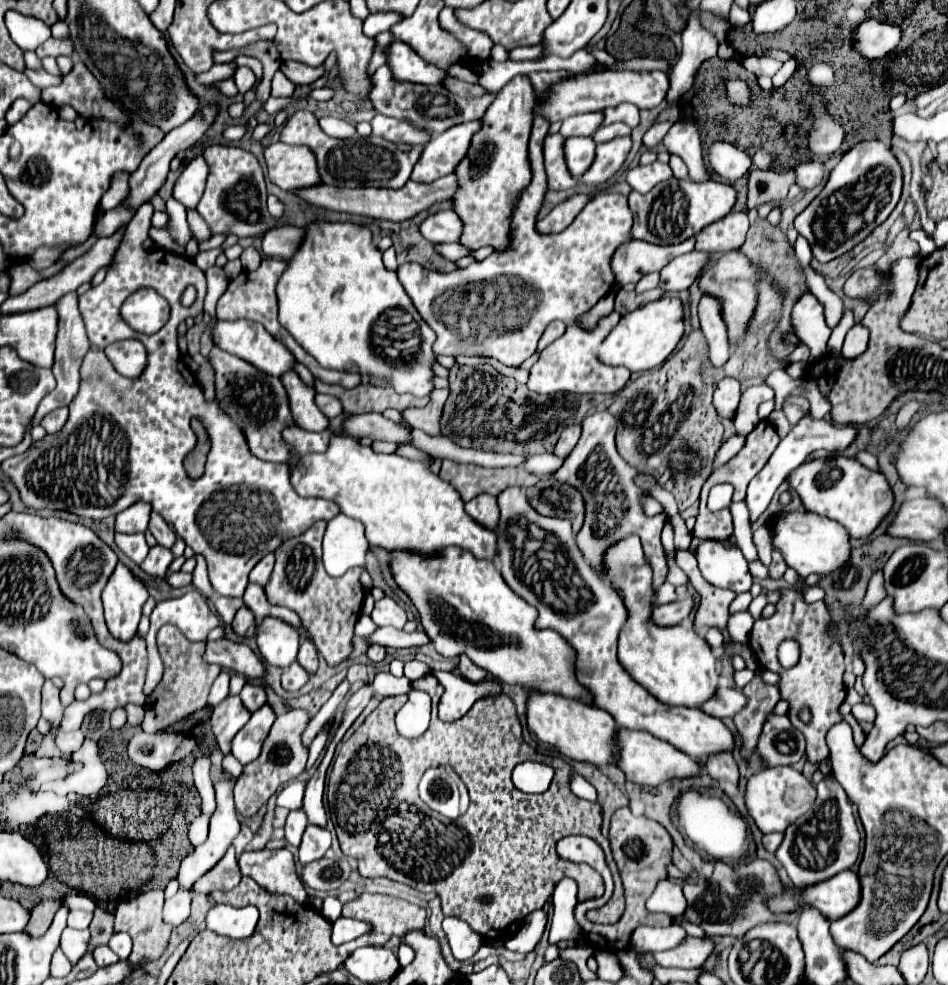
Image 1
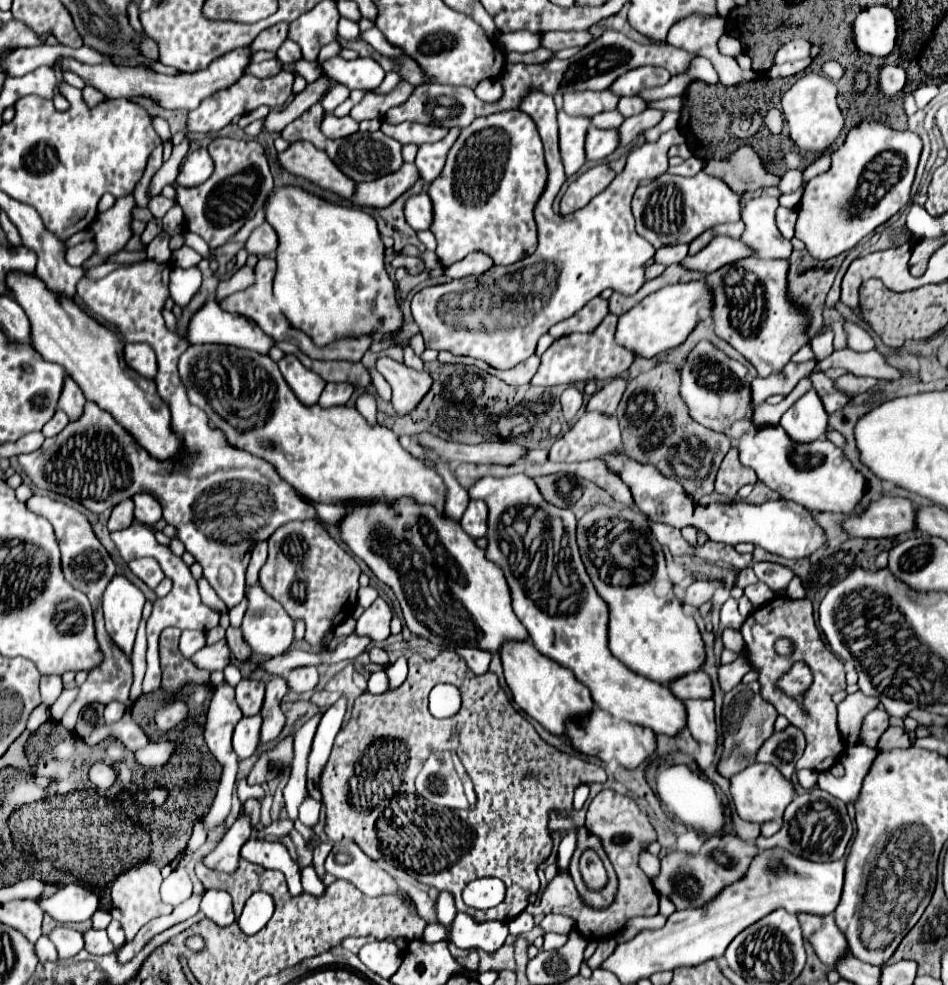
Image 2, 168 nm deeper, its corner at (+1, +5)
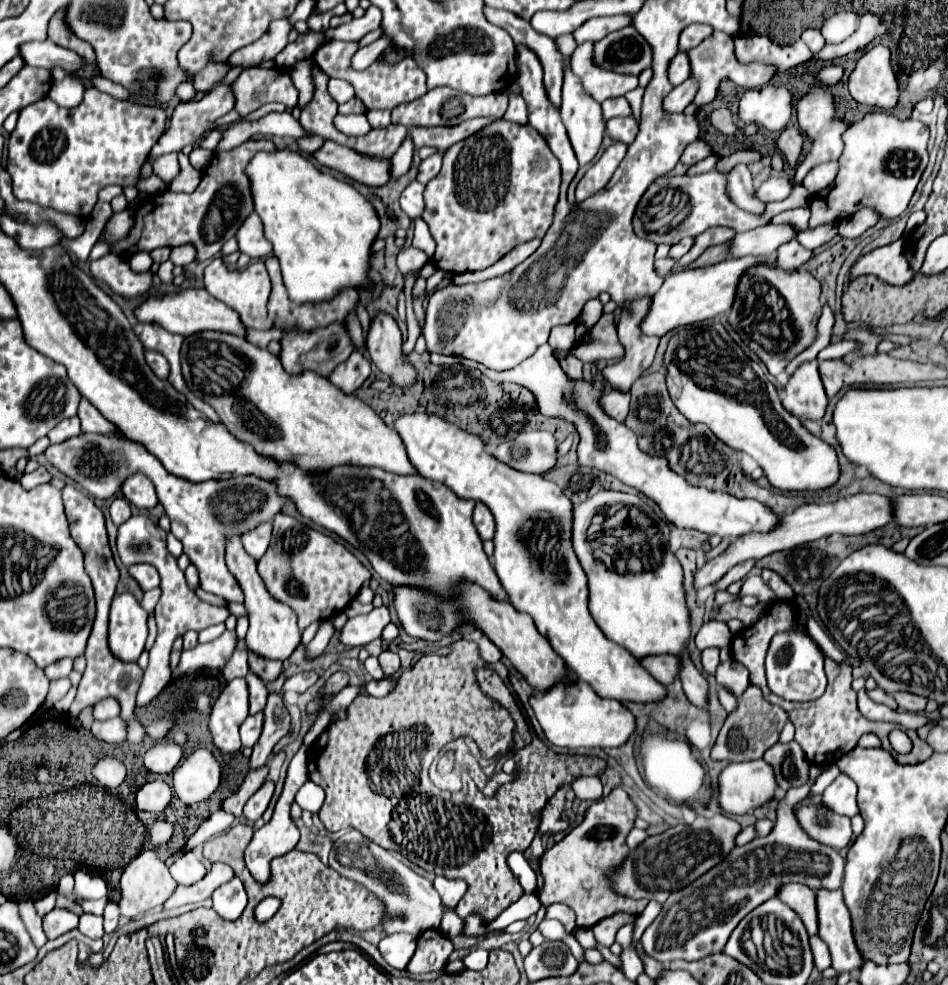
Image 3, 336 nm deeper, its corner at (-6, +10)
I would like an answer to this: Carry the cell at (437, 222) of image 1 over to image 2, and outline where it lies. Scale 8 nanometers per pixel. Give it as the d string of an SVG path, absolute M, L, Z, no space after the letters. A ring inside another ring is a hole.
M427 195L411 197L405 203L405 219L415 231L427 231L433 223L433 203Z

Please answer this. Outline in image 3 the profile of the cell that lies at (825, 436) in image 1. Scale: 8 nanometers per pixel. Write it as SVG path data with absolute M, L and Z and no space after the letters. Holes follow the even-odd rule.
M818 360L804 362L784 384L784 408L794 416L820 420L826 412L826 392L818 374Z

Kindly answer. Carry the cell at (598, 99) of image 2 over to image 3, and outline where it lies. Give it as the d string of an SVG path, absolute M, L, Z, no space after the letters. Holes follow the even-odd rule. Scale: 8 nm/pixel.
M594 42L580 44L572 54L572 72L582 80L586 92L596 100L604 102L608 98L624 96L638 86L638 78L632 74L618 74L612 70L602 70L594 62Z

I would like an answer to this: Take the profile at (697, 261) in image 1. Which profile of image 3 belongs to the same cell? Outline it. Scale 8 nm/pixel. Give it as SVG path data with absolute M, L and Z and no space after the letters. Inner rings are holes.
M768 224L748 232L734 234L732 238L732 258L740 256L770 256L782 244L796 238L798 228L790 224Z

